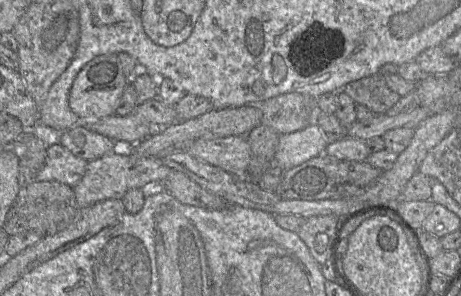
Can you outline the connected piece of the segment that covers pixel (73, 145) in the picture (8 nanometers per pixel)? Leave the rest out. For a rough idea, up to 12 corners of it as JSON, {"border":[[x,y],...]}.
{"border":[[82,125],[59,144],[87,162],[118,151],[114,141]]}

